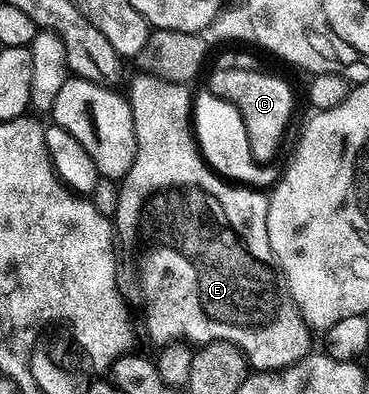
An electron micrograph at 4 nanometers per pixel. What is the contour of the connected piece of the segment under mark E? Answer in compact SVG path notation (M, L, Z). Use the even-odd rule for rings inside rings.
M136 74L131 88L125 91L125 98L131 105L133 125L137 137L137 153L129 173L121 181L119 189L119 204L113 217L113 226L117 232L118 242L135 258L135 275L139 278L139 291L143 294L143 315L147 318L147 335L158 345L170 345L186 341L191 345L207 343L232 343L242 351L248 364L256 372L281 371L285 367L293 367L312 354L312 328L308 327L299 306L293 301L291 291L287 288L287 279L283 276L281 265L269 245L269 229L267 228L268 196L262 190L252 189L246 185L236 185L228 181L208 166L196 142L195 128L192 124L193 91L188 84L170 83L155 75Z

